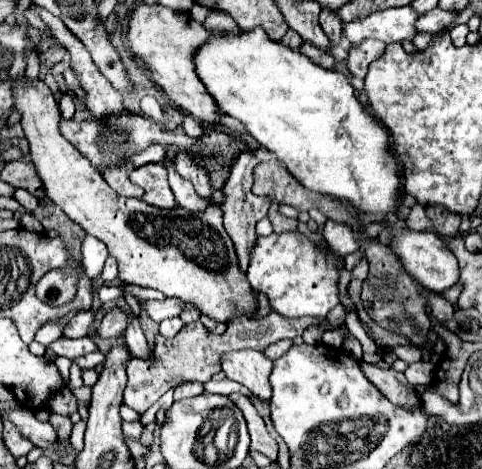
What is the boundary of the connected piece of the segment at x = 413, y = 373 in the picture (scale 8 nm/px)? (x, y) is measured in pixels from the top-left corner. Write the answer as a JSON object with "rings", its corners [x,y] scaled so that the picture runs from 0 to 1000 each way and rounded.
{"rings":[[[867,770],[846,778],[846,787],[838,791],[842,808],[851,821],[892,821],[900,812],[900,778],[892,770]]]}

